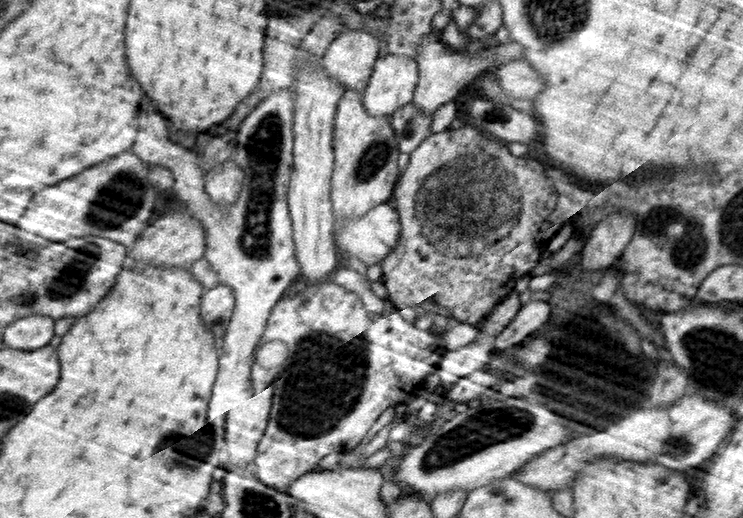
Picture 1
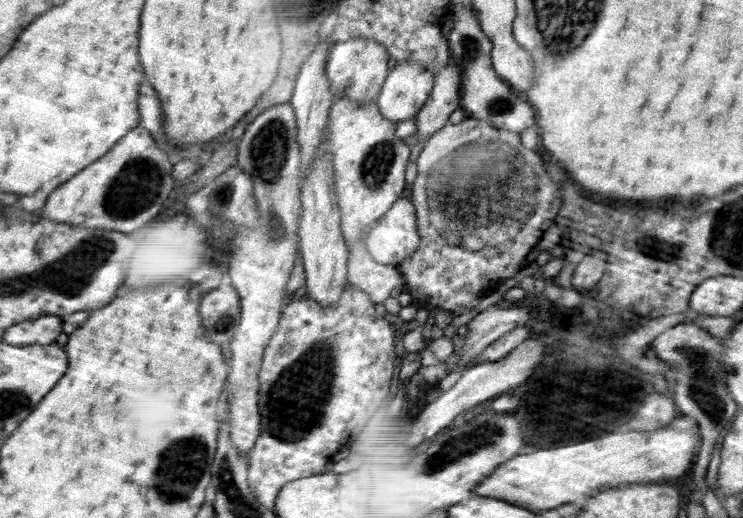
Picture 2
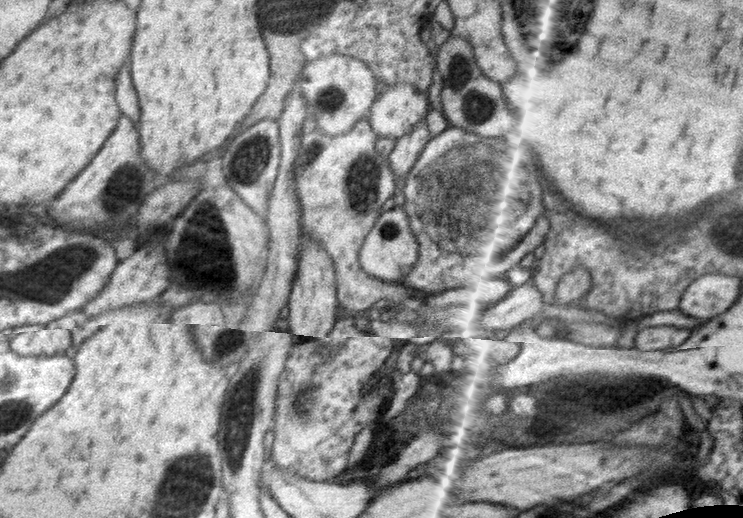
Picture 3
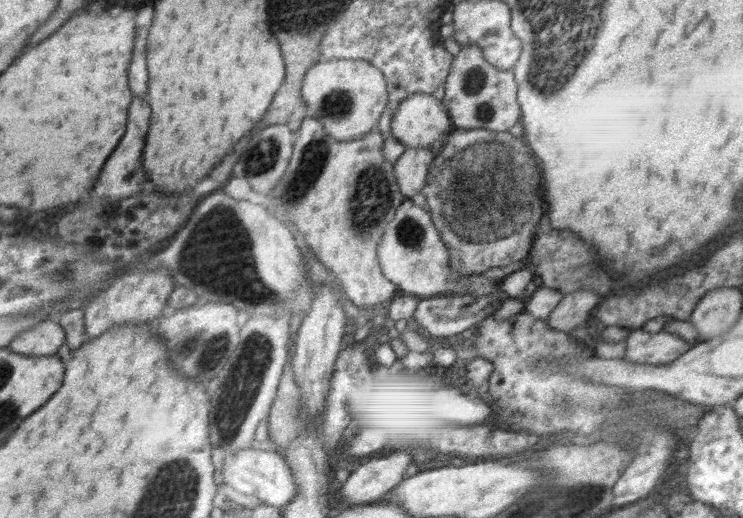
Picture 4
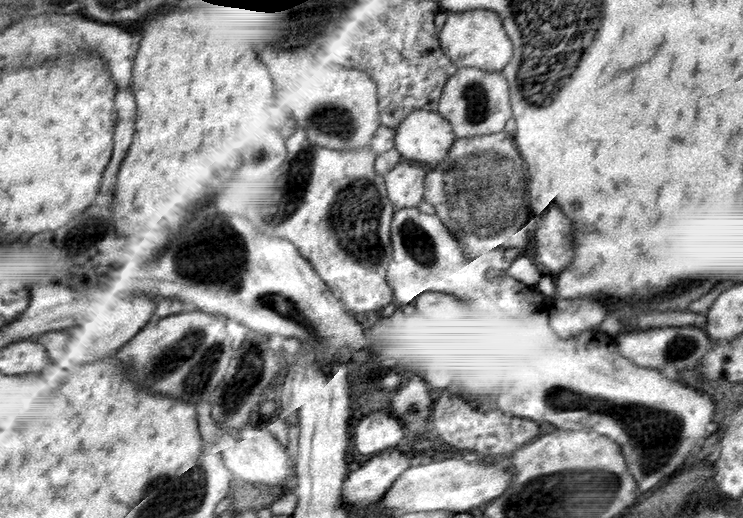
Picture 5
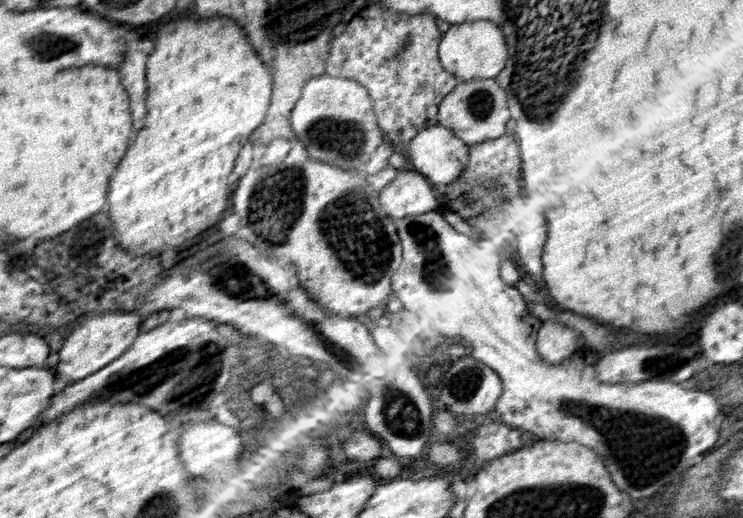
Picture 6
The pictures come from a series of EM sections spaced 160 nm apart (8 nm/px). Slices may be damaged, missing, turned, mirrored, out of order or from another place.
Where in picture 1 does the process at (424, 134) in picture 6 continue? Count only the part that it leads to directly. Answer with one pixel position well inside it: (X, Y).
(393, 86)

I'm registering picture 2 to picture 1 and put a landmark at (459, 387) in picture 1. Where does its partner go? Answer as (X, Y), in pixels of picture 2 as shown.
(449, 394)

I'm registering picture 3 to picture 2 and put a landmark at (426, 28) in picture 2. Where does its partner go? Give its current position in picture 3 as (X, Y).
(413, 34)

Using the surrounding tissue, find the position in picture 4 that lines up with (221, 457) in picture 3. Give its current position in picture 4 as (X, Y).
(212, 452)

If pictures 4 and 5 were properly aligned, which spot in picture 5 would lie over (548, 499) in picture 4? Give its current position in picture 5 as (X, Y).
(562, 487)

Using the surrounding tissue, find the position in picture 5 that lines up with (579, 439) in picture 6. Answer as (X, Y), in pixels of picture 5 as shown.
(589, 430)

